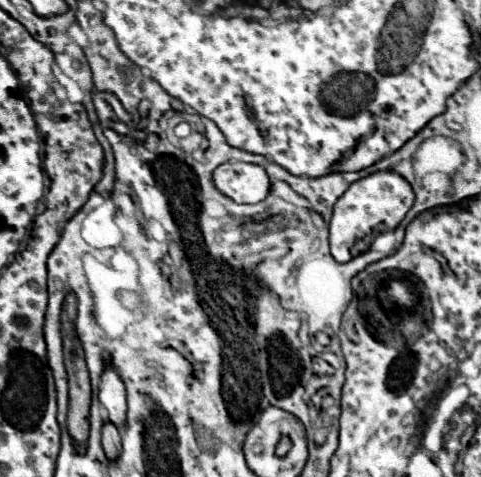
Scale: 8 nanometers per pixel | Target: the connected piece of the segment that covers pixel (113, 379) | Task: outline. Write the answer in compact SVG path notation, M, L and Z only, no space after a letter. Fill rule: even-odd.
M107 362L107 368L103 372L101 378L101 390L99 390L99 400L107 410L107 420L117 426L123 428L125 420L127 420L127 402L125 402L125 386L119 380L117 372L111 368L111 364Z

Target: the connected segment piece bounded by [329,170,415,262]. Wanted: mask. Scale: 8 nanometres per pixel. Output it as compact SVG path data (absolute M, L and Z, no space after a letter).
M381 170L373 172L349 186L349 190L337 200L333 208L333 218L329 222L329 242L331 242L331 254L337 262L349 262L353 258L353 248L357 242L361 242L367 234L373 234L373 230L389 232L395 230L409 208L415 202L415 192L411 184L397 172Z

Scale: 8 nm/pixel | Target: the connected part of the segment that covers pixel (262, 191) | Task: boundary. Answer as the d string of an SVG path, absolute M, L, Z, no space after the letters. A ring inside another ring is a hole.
M225 162L213 172L215 186L237 204L257 204L269 194L267 172L257 164Z

